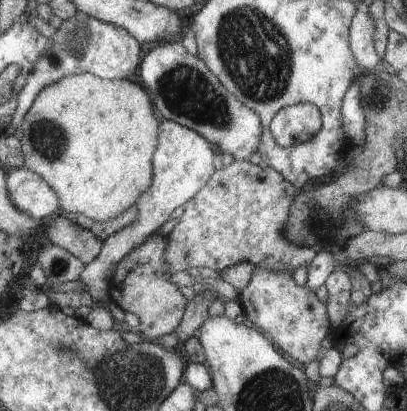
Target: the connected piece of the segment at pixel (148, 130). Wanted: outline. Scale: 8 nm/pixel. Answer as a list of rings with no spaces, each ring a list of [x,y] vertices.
[[[86,72],[85,74],[63,77],[52,85],[47,85],[36,97],[34,103],[23,117],[23,124],[18,133],[24,154],[24,168],[30,168],[33,172],[41,175],[50,186],[58,193],[60,198],[60,209],[65,215],[80,214],[88,216],[97,222],[106,222],[118,218],[126,210],[135,205],[140,197],[151,187],[154,179],[154,155],[156,145],[159,145],[158,119],[154,117],[154,107],[150,96],[140,85],[134,85],[128,78],[119,80],[105,80],[99,76]]]

